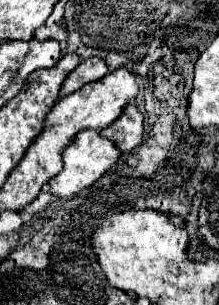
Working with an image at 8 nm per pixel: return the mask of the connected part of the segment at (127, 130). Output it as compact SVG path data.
M135 101L125 107L125 113L109 127L101 131L101 135L117 145L121 153L131 153L143 143L143 115L137 109Z

